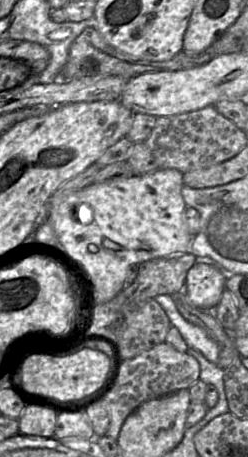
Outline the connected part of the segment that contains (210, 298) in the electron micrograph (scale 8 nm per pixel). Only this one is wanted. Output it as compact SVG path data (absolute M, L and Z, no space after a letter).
M195 263L187 272L184 291L193 305L213 311L225 290L227 275L220 266Z

